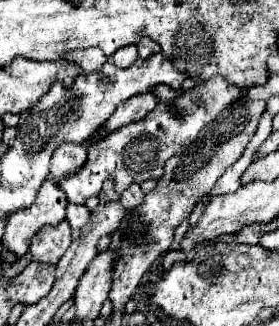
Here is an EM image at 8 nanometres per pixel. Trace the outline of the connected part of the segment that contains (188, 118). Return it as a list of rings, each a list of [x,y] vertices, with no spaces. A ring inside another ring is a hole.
[[[220,75],[208,79],[206,83],[188,89],[172,107],[178,109],[184,117],[176,117],[170,103],[158,105],[150,111],[142,121],[134,121],[134,125],[124,125],[114,133],[108,133],[96,143],[88,145],[88,161],[86,165],[74,175],[74,179],[62,179],[58,185],[68,195],[70,203],[82,205],[90,197],[98,197],[102,183],[112,179],[116,185],[116,193],[122,195],[132,183],[144,183],[148,179],[160,179],[164,173],[164,165],[172,155],[182,153],[202,131],[204,125],[216,119],[220,111],[224,111],[234,99],[238,99],[246,89],[238,89],[226,83]]]

